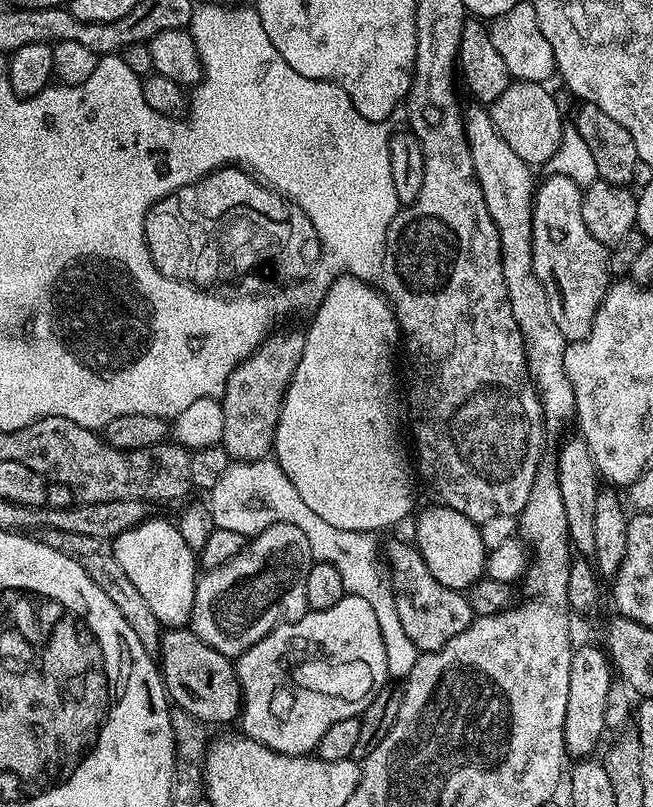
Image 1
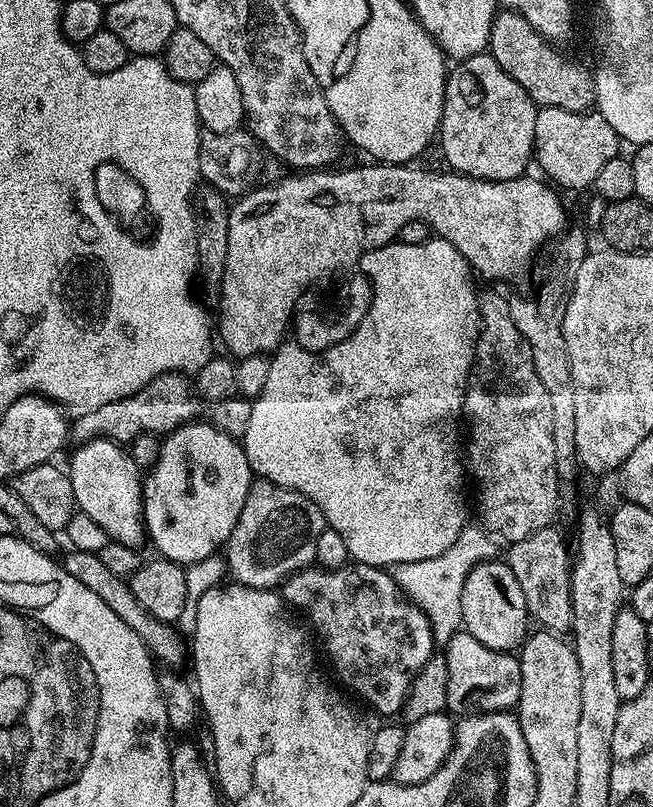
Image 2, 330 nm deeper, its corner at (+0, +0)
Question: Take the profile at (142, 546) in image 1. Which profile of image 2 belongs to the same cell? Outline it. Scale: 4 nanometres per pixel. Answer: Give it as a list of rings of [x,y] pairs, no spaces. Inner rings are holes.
[[[103,438],[81,443],[77,448],[70,467],[77,509],[94,518],[106,530],[109,541],[139,549],[146,540],[144,486],[142,469],[132,460],[131,451],[123,452],[117,441]]]

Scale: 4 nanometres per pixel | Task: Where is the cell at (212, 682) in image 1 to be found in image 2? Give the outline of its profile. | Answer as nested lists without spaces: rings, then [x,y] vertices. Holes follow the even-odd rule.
[[[69,551],[69,556],[62,560],[64,572],[70,578],[77,580],[82,586],[94,590],[94,594],[98,594],[98,598],[102,598],[102,602],[106,602],[106,606],[110,606],[110,610],[114,610],[114,614],[118,614],[118,618],[122,618],[122,622],[126,622],[126,626],[130,626],[130,630],[134,630],[140,635],[140,640],[149,653],[161,665],[164,666],[180,666],[176,664],[185,663],[186,660],[186,640],[180,632],[171,624],[161,624],[152,619],[142,606],[138,606],[138,602],[134,598],[134,594],[128,589],[127,583],[121,577],[110,574],[110,570],[106,570],[106,566],[102,566],[99,555],[92,552]]]

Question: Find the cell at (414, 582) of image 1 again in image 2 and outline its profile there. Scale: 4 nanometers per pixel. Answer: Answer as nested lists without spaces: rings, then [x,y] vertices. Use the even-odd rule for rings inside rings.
[[[463,630],[455,632],[450,638],[448,644],[443,645],[442,655],[446,658],[446,674],[448,681],[446,682],[446,702],[448,703],[447,711],[452,714],[475,714],[477,712],[506,712],[515,709],[520,702],[520,691],[522,690],[522,670],[520,669],[520,661],[511,652],[495,652],[486,646],[482,646],[482,642],[478,642],[478,638],[474,638],[469,632]]]

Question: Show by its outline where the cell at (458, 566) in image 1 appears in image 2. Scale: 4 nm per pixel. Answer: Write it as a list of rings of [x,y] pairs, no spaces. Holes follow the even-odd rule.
[[[493,558],[474,566],[462,586],[462,625],[482,646],[495,652],[515,653],[529,635],[530,617],[522,586],[503,559]]]

